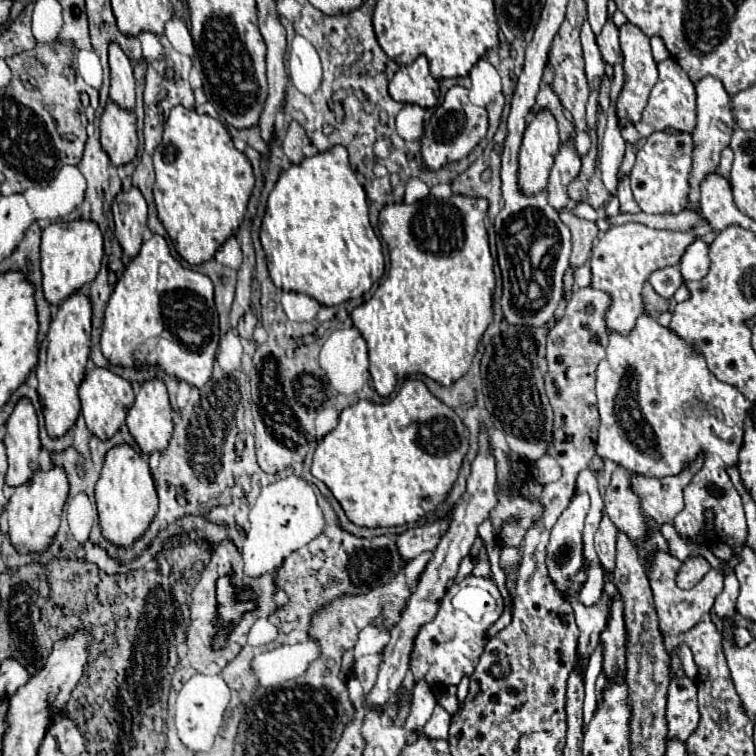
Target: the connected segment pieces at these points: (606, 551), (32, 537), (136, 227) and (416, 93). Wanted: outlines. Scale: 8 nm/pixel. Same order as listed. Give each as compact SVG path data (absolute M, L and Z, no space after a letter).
M604 513L602 523L600 523L600 527L596 531L596 537L594 537L594 547L596 547L596 553L598 553L600 563L608 571L614 571L614 561L616 561L616 535L618 535L616 525Z
M52 467L48 473L36 471L26 485L20 485L14 491L14 495L6 505L6 515L8 515L8 537L18 553L42 553L50 547L60 527L60 515L66 497L68 497L68 477L62 467Z
M130 189L128 193L120 193L112 205L116 237L124 251L124 257L132 261L142 245L142 233L146 227L146 201L138 189Z
M420 55L412 65L400 67L390 79L388 91L394 101L414 103L424 109L436 107L440 97L438 81L430 75L428 59L424 55Z

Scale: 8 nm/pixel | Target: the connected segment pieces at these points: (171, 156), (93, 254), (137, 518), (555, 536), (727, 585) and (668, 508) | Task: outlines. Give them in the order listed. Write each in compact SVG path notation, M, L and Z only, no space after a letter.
M178 105L170 111L168 121L164 123L162 143L154 151L154 169L154 201L158 209L158 219L164 225L170 241L174 243L176 253L190 265L210 261L220 245L236 233L238 225L244 219L246 203L254 187L250 161L244 153L236 151L230 133L222 127L220 121L208 115L198 115L194 109L184 109L182 105Z
M70 221L70 223L54 223L42 233L42 289L44 297L50 305L60 305L72 293L80 291L84 285L92 283L100 271L104 247L102 233L98 225L92 221Z
M118 445L108 451L102 475L96 483L96 505L100 527L106 541L116 547L130 549L148 529L158 511L158 495L148 469L148 463L130 445Z
M574 493L570 505L562 511L562 515L558 517L556 525L550 531L550 543L546 547L546 567L548 567L548 575L554 583L554 587L560 593L568 593L572 587L570 577L574 577L582 563L584 563L584 555L582 555L582 529L584 529L584 519L590 507L590 497L586 493Z
M735 574L725 577L722 593L716 597L713 609L720 618L731 617L736 613L736 600L739 595L739 582L736 582Z
M702 459L686 469L686 473L666 477L666 481L654 481L652 477L638 477L638 473L632 473L634 491L642 497L642 509L646 509L646 513L650 513L650 517L654 517L660 525L672 521L676 513L682 511L682 489L690 483L690 473L694 473L698 465L702 465Z

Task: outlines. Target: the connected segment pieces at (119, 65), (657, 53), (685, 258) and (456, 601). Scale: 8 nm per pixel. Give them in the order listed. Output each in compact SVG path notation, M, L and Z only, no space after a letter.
M112 43L108 49L110 59L110 101L114 101L120 109L134 109L134 75L130 59L122 53L122 49Z
M652 35L652 37L650 37L650 43L652 43L652 53L654 53L654 61L656 61L656 63L660 63L660 61L664 61L664 59L670 57L664 41L662 41L658 35Z
M696 237L684 251L680 259L680 275L684 281L700 281L706 277L708 267L710 267L710 257L708 257L708 243L702 241L702 237Z
M468 575L460 583L452 583L436 611L436 617L422 625L412 649L410 673L412 681L426 681L434 691L436 687L458 685L464 675L472 675L478 659L488 641L488 625L496 623L504 611L504 599L492 579Z

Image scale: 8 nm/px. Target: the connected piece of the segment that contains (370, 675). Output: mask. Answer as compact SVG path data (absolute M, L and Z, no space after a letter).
M364 655L364 657L356 659L354 669L356 669L356 675L358 675L360 683L362 683L364 693L368 693L374 687L380 661L382 661L382 655Z

